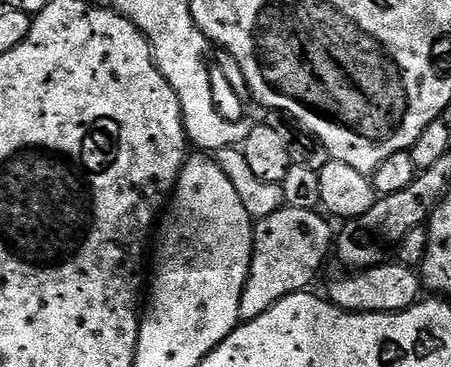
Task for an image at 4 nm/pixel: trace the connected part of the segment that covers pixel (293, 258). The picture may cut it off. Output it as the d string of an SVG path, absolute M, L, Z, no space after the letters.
M283 208L274 211L274 215L261 217L255 222L252 234L252 262L238 303L241 322L258 319L274 303L286 299L295 293L303 293L316 277L316 272L330 257L334 245L334 229L328 226L329 218L323 212L311 209L298 211Z

